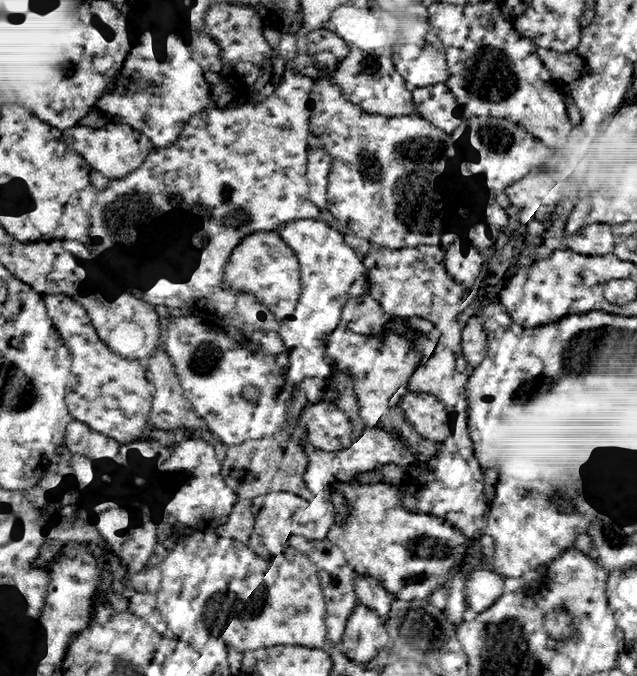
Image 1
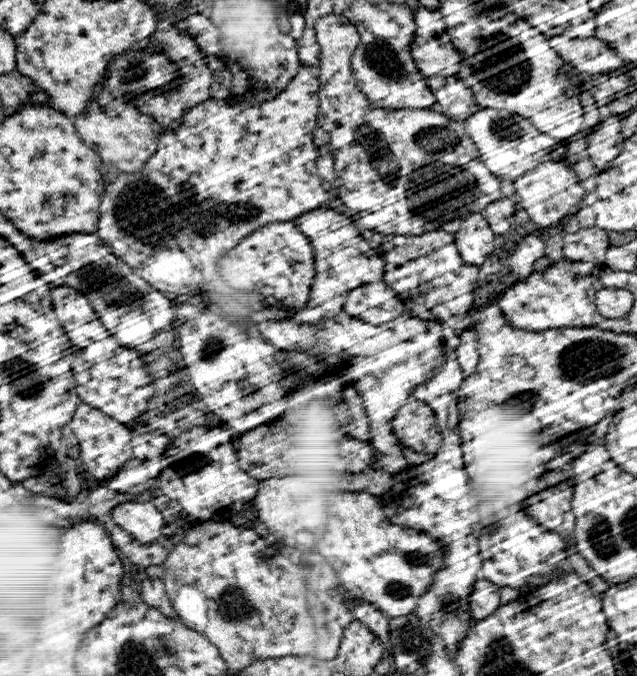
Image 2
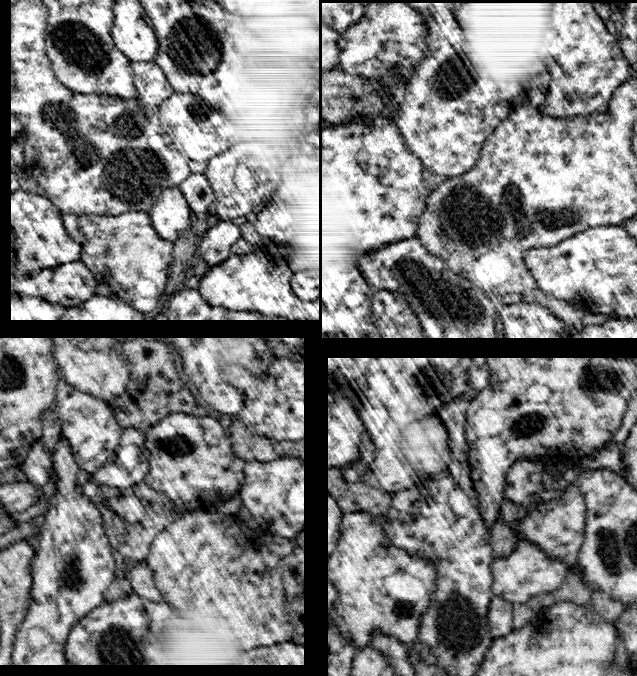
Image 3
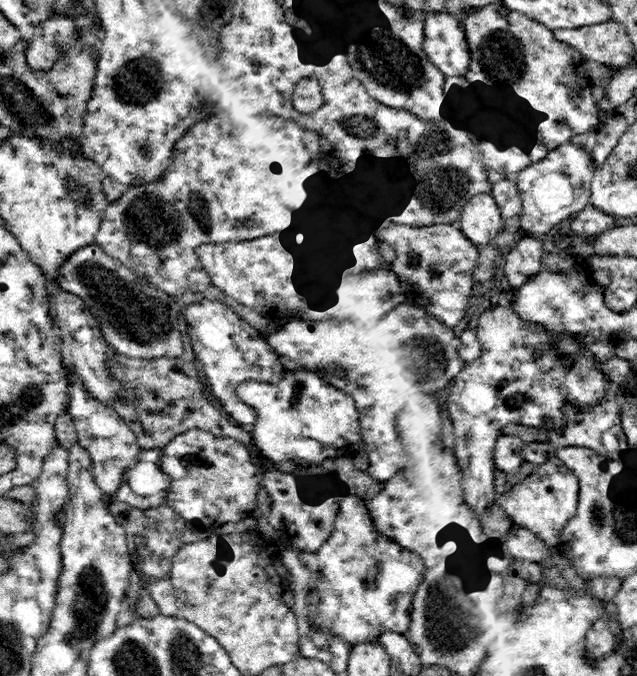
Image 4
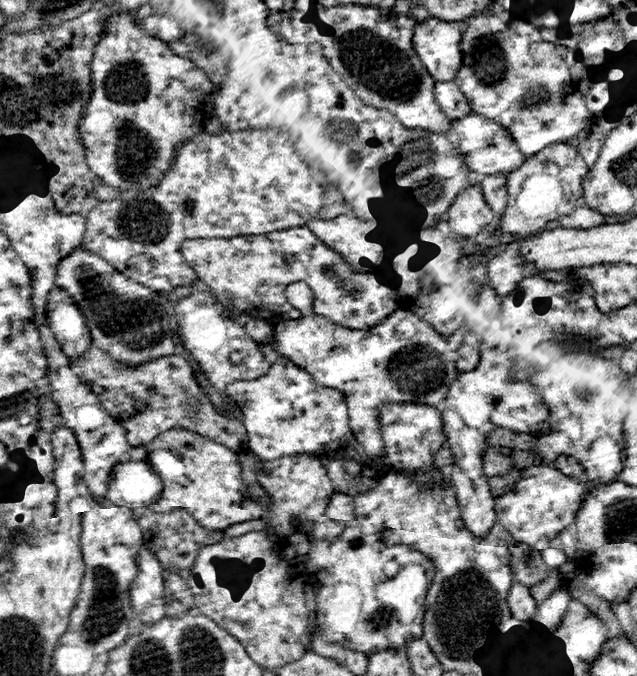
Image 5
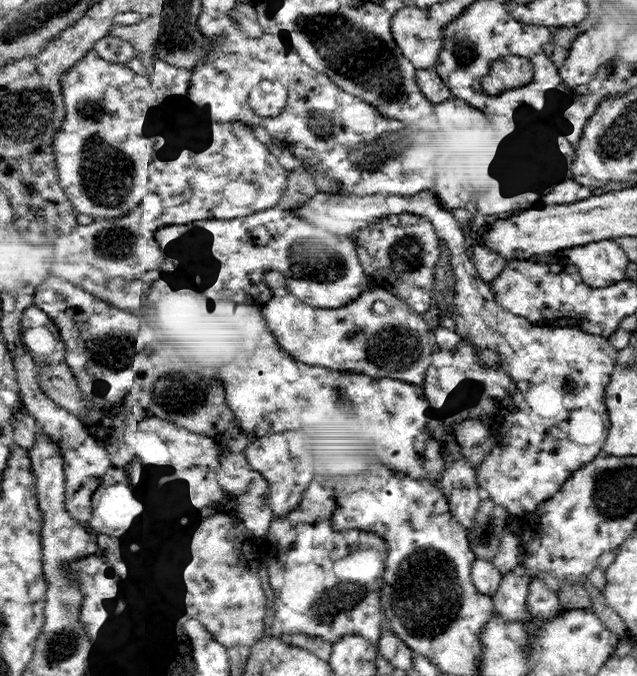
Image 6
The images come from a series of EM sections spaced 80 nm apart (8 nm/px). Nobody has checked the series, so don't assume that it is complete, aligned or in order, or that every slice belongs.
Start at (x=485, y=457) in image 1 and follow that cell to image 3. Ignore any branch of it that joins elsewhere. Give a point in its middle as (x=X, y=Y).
(x=557, y=405)

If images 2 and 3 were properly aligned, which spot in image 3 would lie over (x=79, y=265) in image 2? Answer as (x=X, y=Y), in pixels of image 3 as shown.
(x=400, y=268)

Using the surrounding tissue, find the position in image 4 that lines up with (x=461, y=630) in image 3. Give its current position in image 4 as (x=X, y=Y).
(x=456, y=616)

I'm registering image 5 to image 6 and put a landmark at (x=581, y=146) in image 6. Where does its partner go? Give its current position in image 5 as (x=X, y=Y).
(x=604, y=170)

